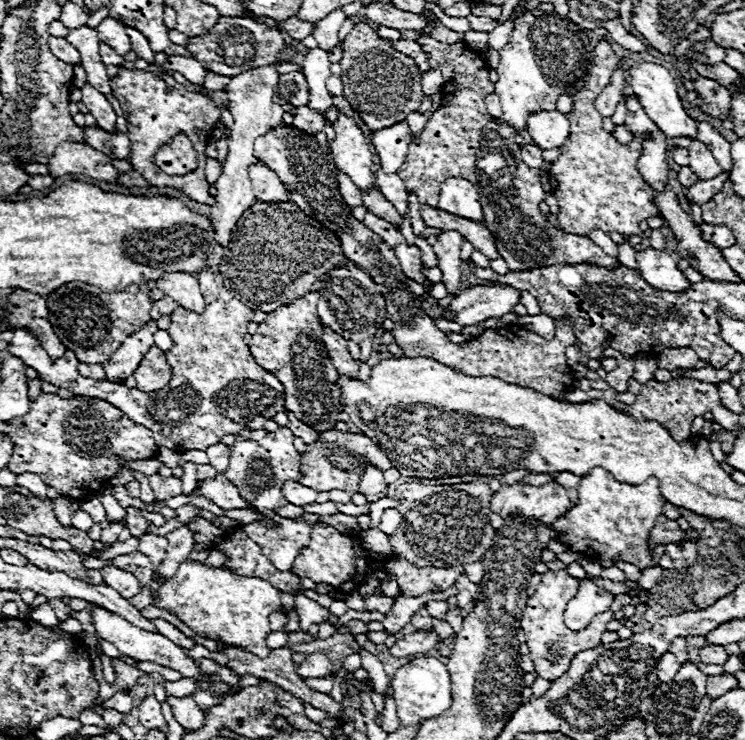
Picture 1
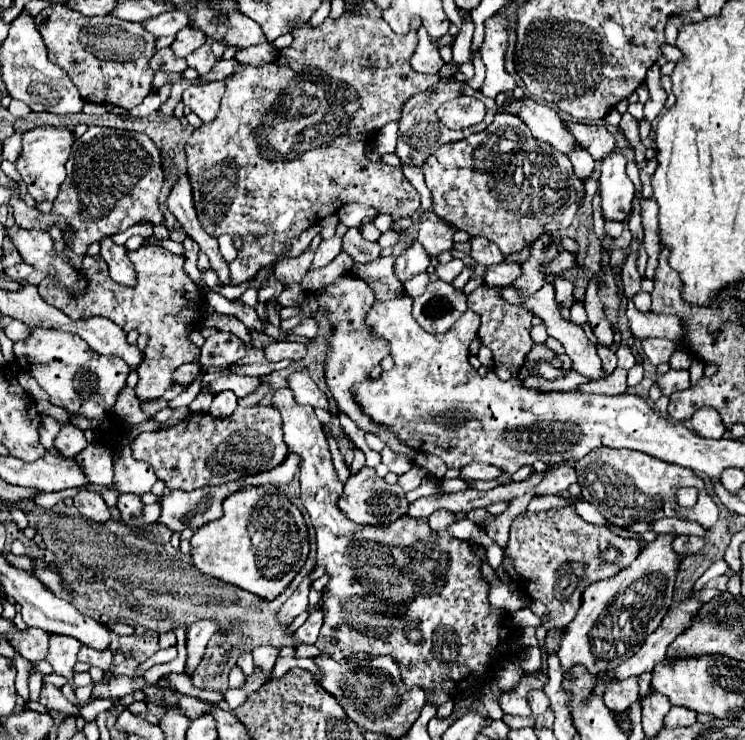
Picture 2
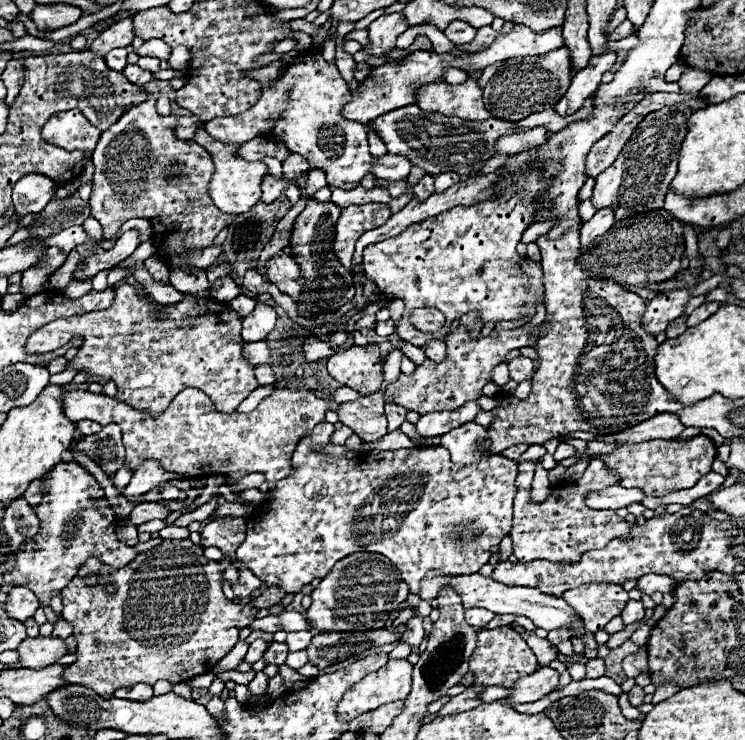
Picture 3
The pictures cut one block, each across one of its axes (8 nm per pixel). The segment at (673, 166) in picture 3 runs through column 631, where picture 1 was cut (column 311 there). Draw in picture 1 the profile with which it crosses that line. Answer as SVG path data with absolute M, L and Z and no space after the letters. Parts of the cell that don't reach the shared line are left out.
M280 124L272 132L268 132L268 136L260 136L256 140L254 156L264 160L268 168L272 168L280 176L280 180L288 184L288 188L292 188L292 200L298 208L302 208L310 218L322 222L328 230L332 230L340 238L342 252L352 264L364 268L364 272L368 272L372 280L376 280L376 284L386 286L390 298L388 302L396 310L396 314L390 316L390 320L394 322L392 336L406 356L412 358L428 356L468 376L494 376L512 384L520 384L524 388L534 388L536 392L548 396L558 396L572 386L574 374L566 364L564 350L576 344L576 336L566 316L556 320L556 336L552 340L546 340L528 330L522 334L518 332L518 328L496 328L496 330L486 330L480 336L480 340L470 340L468 344L458 346L450 342L442 330L436 328L434 320L426 316L426 312L422 310L420 296L416 296L406 284L406 276L402 272L402 266L394 250L380 236L376 236L362 222L358 222L352 216L346 202L342 200L336 180L338 168L334 166L332 152L326 146L324 132L316 136L304 136L292 126L286 128Z

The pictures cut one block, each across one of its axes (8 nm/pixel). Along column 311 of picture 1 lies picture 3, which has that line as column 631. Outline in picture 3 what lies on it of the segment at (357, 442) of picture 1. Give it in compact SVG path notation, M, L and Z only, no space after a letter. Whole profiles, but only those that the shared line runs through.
M694 436L684 442L674 440L650 440L640 444L600 444L590 442L590 450L600 452L600 460L608 462L610 468L620 474L624 488L642 488L650 496L662 496L676 490L692 488L704 474L712 470L716 458L716 446L708 436Z

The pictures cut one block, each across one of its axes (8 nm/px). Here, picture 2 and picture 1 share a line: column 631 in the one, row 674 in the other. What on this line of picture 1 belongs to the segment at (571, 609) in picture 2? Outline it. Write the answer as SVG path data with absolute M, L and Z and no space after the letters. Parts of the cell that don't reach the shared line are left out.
M548 570L542 574L542 582L538 584L534 596L528 598L528 604L522 616L522 630L526 632L526 638L528 638L526 644L530 648L530 658L536 666L538 676L548 682L560 678L570 668L570 662L578 652L600 646L602 644L600 638L606 632L606 624L612 620L612 614L604 612L596 616L596 620L592 620L592 624L588 624L584 632L568 630L564 624L564 608L568 604L568 596L576 596L578 588L580 588L580 580L572 578L566 570L558 570L558 572Z

